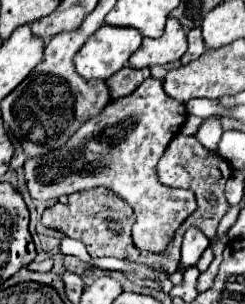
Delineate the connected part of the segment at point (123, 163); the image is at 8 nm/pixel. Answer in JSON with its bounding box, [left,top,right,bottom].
[24,78,196,252]

